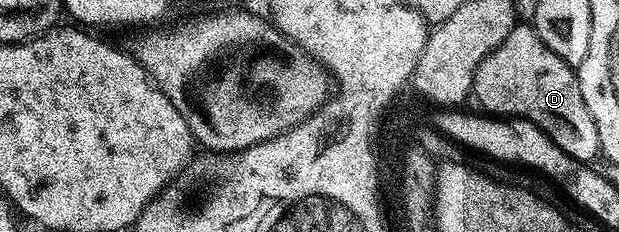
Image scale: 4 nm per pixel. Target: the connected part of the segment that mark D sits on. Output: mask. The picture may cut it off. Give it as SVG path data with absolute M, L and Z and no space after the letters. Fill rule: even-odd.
M516 24L501 46L481 61L481 65L474 73L472 96L479 101L482 106L480 108L488 114L527 119L536 124L558 147L565 149L565 153L569 153L577 161L591 163L594 155L600 154L597 125L593 125L593 117L589 117L589 109L585 109L576 70L546 47L534 26L530 24Z

